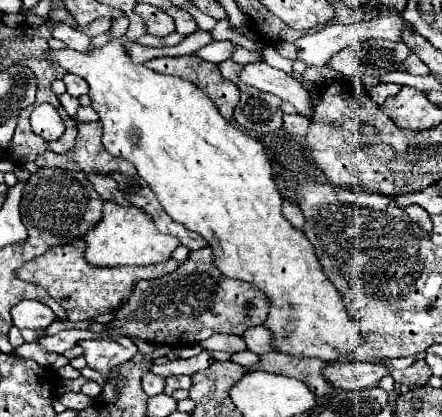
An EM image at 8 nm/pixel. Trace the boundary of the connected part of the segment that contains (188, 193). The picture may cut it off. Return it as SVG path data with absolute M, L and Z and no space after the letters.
M112 40L112 42L108 42L108 44L106 44L106 46L102 46L102 48L94 48L94 50L92 50L92 52L90 52L90 54L78 54L78 52L76 52L76 50L70 50L70 48L64 48L64 50L50 50L50 54L48 54L48 56L50 56L50 58L52 58L52 60L54 60L54 62L58 62L58 64L60 64L60 66L64 66L64 68L66 68L66 70L68 70L68 72L72 72L72 74L78 74L78 76L82 76L82 78L84 78L84 80L86 80L86 82L88 82L88 84L90 84L90 98L92 98L92 108L94 108L94 110L96 110L96 112L98 112L98 116L100 116L100 122L102 122L102 126L104 126L104 138L102 138L102 142L104 142L104 146L106 146L106 150L108 150L108 152L110 152L110 154L112 154L112 156L118 156L118 158L126 158L126 160L128 160L128 162L132 162L132 164L134 164L134 166L136 166L136 170L138 170L138 174L140 174L140 176L142 176L142 178L144 178L144 180L146 180L146 182L148 182L148 186L150 186L150 188L152 188L152 190L154 190L154 194L156 194L156 196L158 196L158 200L160 200L160 204L162 204L162 208L164 208L164 210L166 210L166 212L168 212L168 214L170 214L170 218L172 218L172 220L174 220L174 222L178 222L178 224L182 224L182 226L186 226L186 228L188 228L188 230L192 230L192 232L196 232L196 234L200 234L200 236L202 236L202 238L204 238L204 240L206 240L206 242L208 242L208 246L210 246L210 248L212 248L212 258L214 258L214 264L216 264L216 268L218 268L218 270L220 270L220 272L222 272L222 274L224 274L224 276L228 276L228 278L234 278L234 280L242 280L242 282L250 282L250 284L254 284L254 286L258 286L258 290L260 290L260 292L264 292L264 296L266 296L266 298L268 298L268 302L270 302L270 310L268 310L268 318L266 318L266 322L264 322L264 326L266 326L266 328L268 328L268 330L270 330L270 334L272 334L272 348L274 348L274 350L276 350L276 352L282 352L282 354L290 354L290 356L298 356L298 358L320 358L320 360L324 360L324 362L340 362L340 360L344 360L344 358L348 358L348 356L350 356L350 354L353 354L353 356L354 356L354 360L355 360L355 361L361 361L361 362L362 362L362 360L356 360L356 354L358 354L358 346L360 346L360 330L358 330L358 324L354 324L354 322L352 322L352 320L350 320L350 318L348 318L348 314L346 314L346 310L344 310L344 302L342 302L342 298L340 298L340 294L338 294L338 290L336 290L336 288L334 288L334 286L332 286L332 282L330 282L330 280L328 280L328 278L326 278L326 276L324 276L324 272L322 272L322 266L320 266L320 264L318 264L318 258L316 258L316 252L314 252L314 246L312 246L312 244L310 244L310 240L308 240L308 238L306 238L306 236L304 236L304 234L302 234L302 232L298 232L298 230L296 230L296 228L294 228L294 226L292 226L292 224L290 224L290 222L288 222L288 220L286 220L286 218L284 218L284 216L282 216L282 212L280 212L280 204L282 204L282 198L280 198L280 192L278 192L278 188L276 188L276 184L274 184L274 180L272 180L272 166L270 166L270 160L268 160L268 156L266 156L266 152L264 152L264 148L262 148L262 144L260 144L260 142L256 142L256 140L254 140L254 138L252 138L252 136L248 136L248 134L244 134L244 132L242 132L242 130L240 130L240 128L236 128L236 126L232 126L232 124L230 124L230 122L226 122L226 120L224 120L224 118L222 118L222 114L220 114L220 112L218 112L218 108L216 108L216 106L214 106L214 104L212 104L212 102L210 102L210 98L206 98L206 94L202 94L202 90L198 90L198 86L194 86L194 84L192 84L192 82L186 82L186 80L182 80L182 78L178 78L178 76L166 76L166 74L158 74L158 72L152 72L152 70L148 70L148 68L146 68L146 66L144 66L144 64L132 64L132 62L130 62L130 58L128 58L128 54L126 54L126 50L124 50L124 46L122 46L122 44L120 44L120 40Z

